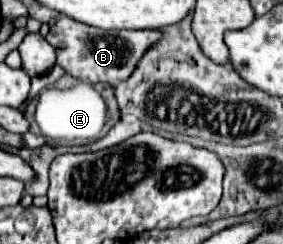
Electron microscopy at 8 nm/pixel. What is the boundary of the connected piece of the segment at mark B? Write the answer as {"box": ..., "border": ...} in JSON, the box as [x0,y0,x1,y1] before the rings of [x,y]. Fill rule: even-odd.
{"box":[47,16,161,84],"border":[[[57,16],[57,24],[51,26],[47,34],[47,42],[55,48],[57,64],[63,66],[67,74],[91,84],[119,84],[133,74],[137,62],[161,40],[161,36],[159,30],[99,30],[73,18]]]}

